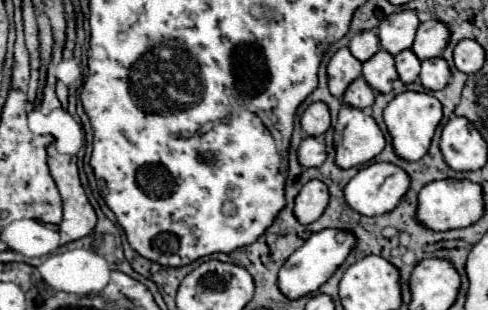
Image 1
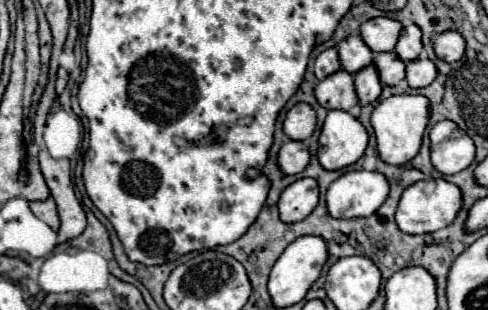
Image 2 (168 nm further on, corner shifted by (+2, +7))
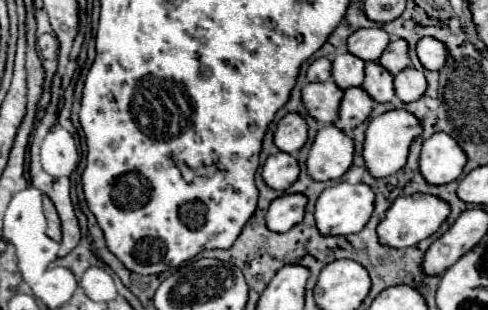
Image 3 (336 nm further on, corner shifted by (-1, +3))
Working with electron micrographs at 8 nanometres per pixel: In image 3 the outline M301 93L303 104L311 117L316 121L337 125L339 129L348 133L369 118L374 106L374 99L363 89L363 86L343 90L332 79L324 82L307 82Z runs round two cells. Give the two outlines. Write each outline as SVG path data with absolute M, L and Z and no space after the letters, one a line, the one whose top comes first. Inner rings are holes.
M335 81L307 82L301 93L308 114L316 121L331 124L338 121L344 90Z
M363 86L345 89L339 119L334 125L350 133L369 118L373 104L374 99L363 89Z

